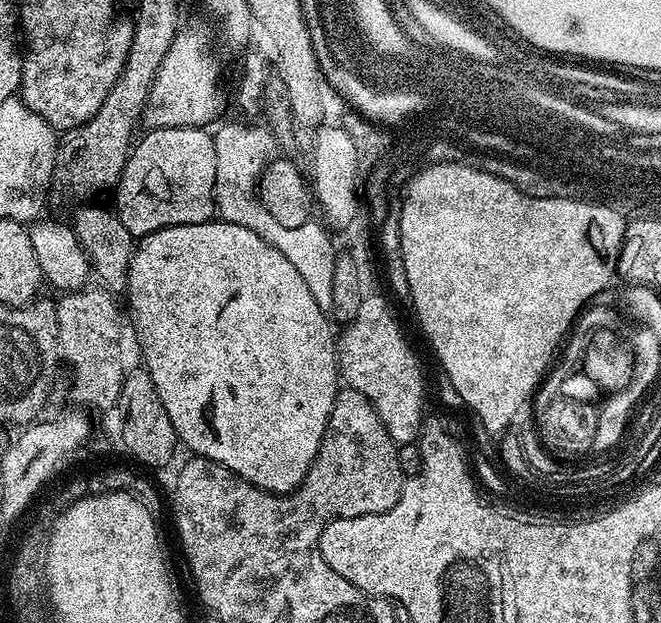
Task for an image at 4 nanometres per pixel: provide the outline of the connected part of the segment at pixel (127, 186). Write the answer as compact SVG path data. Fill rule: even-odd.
M207 127L154 128L135 141L120 183L114 189L116 216L134 238L170 226L201 224L213 219L215 204L215 142Z

